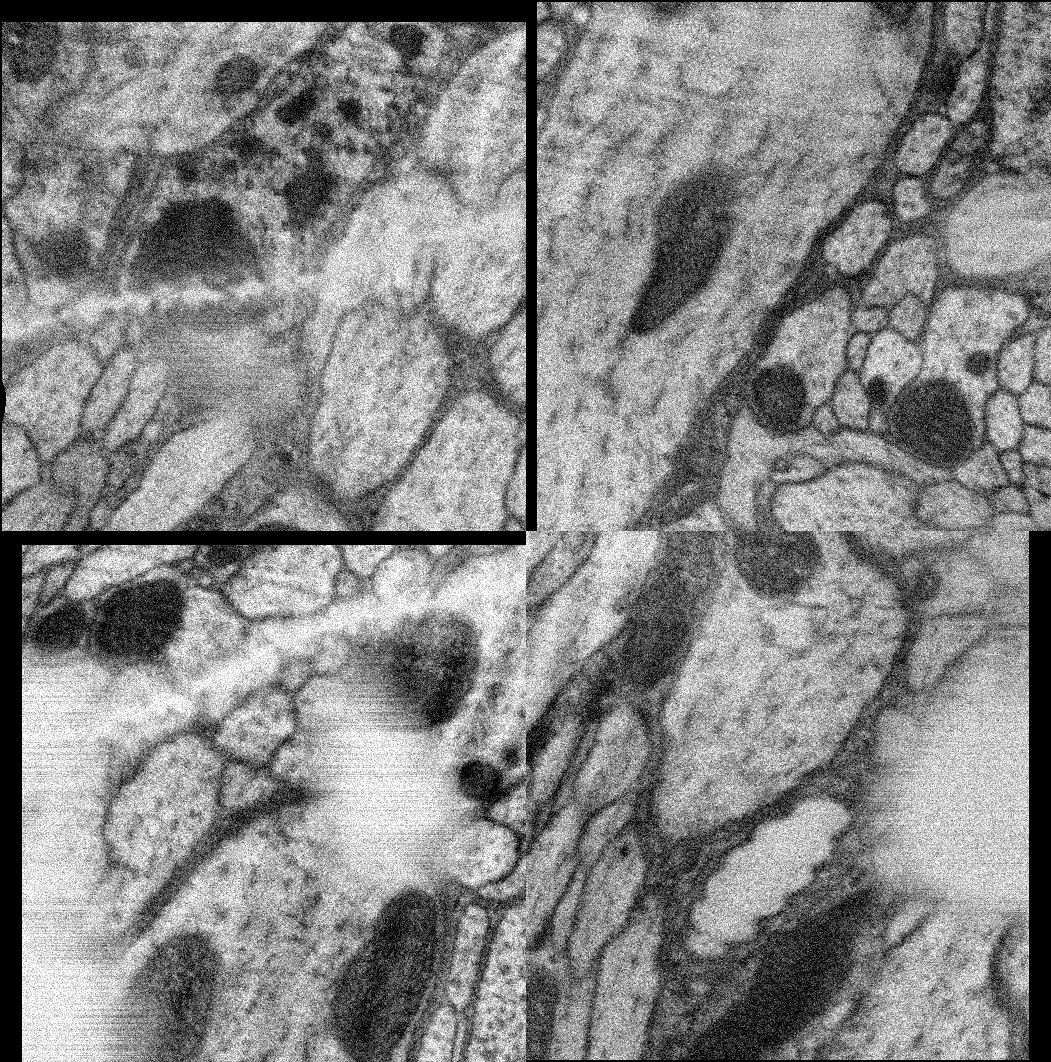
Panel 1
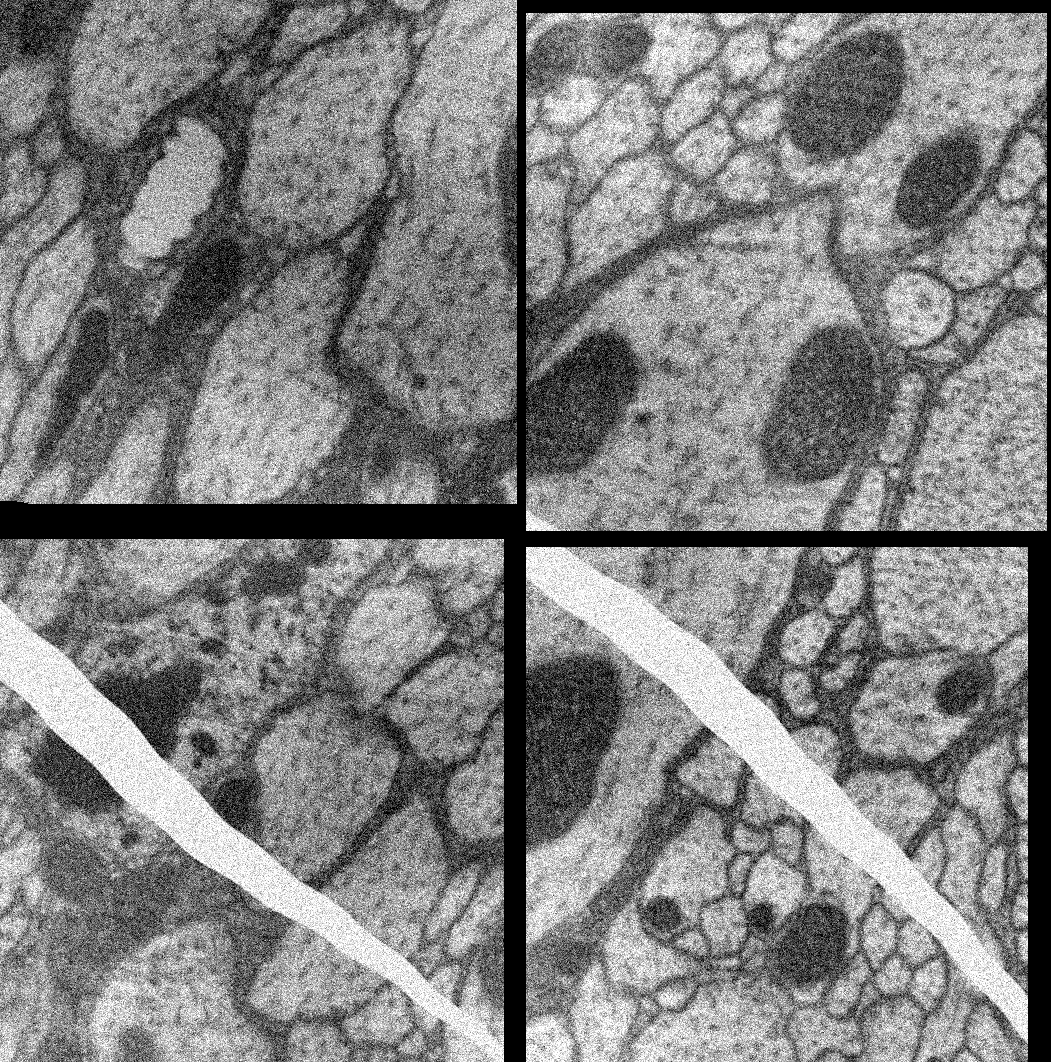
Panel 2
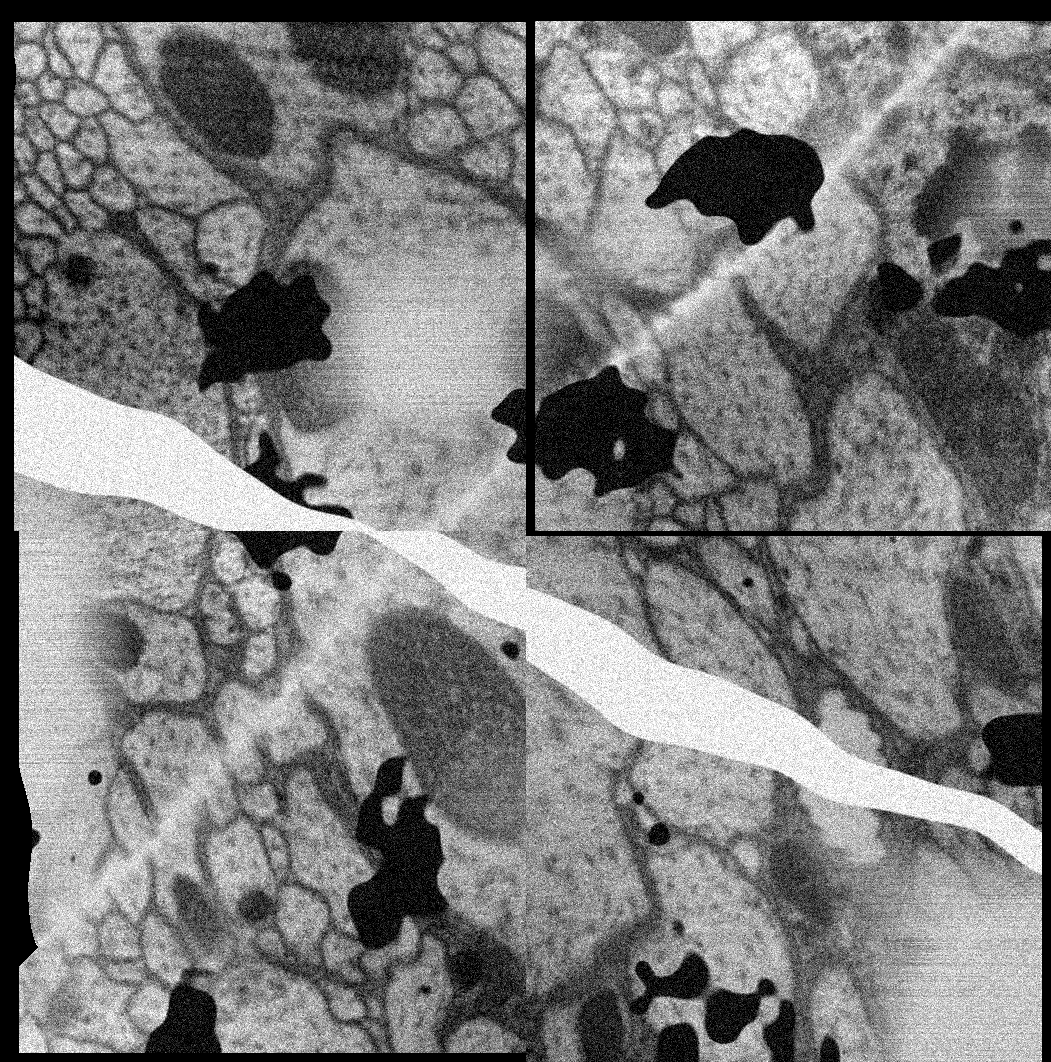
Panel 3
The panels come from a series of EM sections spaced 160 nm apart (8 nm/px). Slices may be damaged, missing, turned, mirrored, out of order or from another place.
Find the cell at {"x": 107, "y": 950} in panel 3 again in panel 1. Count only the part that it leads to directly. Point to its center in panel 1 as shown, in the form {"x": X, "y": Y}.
{"x": 1042, "y": 445}

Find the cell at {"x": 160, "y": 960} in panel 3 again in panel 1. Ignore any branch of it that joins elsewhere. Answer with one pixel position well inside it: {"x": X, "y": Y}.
{"x": 987, "y": 471}

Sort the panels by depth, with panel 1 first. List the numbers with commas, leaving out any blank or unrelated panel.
1, 2, 3

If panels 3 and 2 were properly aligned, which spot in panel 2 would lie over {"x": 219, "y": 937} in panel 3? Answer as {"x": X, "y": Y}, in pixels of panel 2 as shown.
{"x": 800, "y": 948}

